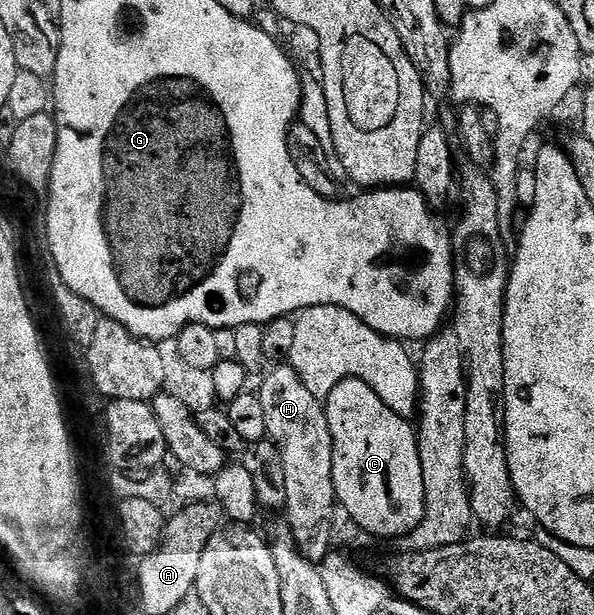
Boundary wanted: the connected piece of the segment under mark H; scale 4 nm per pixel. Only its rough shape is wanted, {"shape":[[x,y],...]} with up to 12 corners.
{"shape":[[292,365],[257,395],[303,556],[332,551],[330,425]]}

